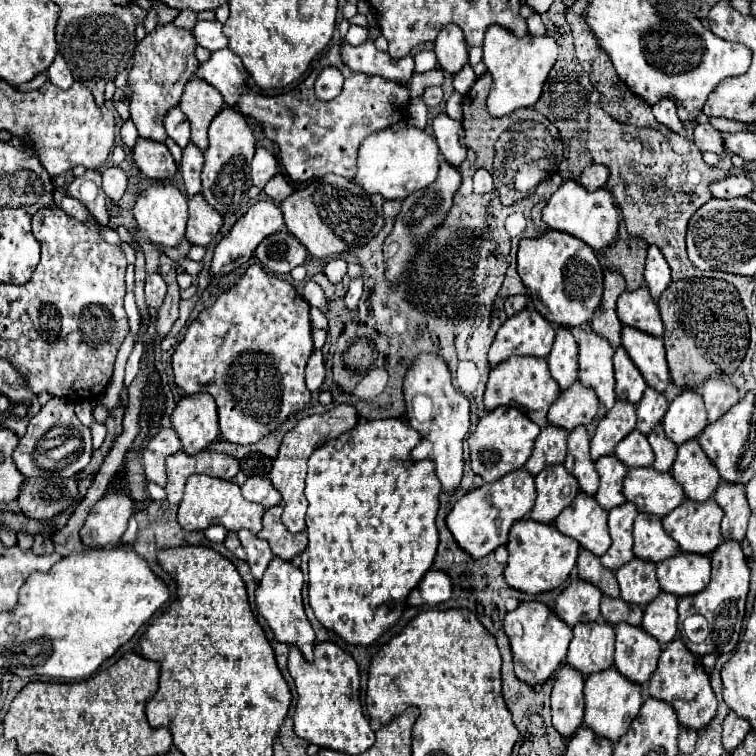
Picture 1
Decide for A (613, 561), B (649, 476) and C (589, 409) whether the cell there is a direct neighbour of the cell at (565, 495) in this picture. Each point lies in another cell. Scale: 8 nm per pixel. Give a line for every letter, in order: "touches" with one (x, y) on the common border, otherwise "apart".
A: apart
B: apart
C: apart

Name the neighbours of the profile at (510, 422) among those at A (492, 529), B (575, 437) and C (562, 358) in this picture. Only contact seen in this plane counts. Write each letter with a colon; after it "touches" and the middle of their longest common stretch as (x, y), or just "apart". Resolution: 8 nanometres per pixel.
A: touches (504, 475)
B: apart
C: apart

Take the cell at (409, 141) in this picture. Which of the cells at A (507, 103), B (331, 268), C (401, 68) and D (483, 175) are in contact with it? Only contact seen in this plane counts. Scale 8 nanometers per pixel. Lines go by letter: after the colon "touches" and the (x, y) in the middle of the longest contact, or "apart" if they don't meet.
A: apart
B: apart
C: apart
D: apart

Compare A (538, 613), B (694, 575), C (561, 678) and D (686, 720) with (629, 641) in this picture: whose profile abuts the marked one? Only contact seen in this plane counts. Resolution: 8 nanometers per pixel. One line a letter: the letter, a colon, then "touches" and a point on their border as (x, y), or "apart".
A: apart
B: apart
C: apart
D: touches (656, 665)

